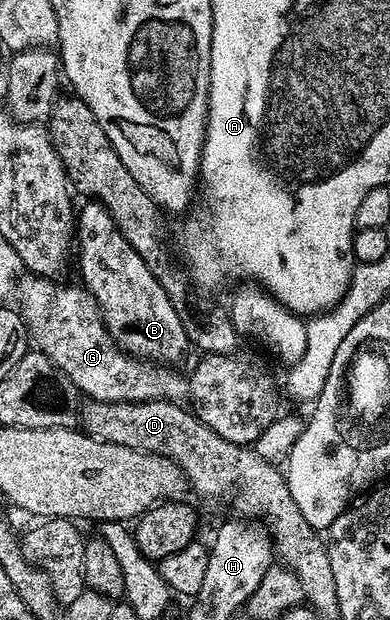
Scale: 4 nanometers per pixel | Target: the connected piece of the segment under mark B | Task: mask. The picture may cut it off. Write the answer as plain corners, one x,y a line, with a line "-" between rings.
85,202
85,205
80,205
79,215
75,220
75,238
81,244
81,280
85,283
85,288
90,292
92,303
96,304
101,310
101,316
105,319
105,331
109,333
110,338
117,343
117,347
128,352
130,356
160,364
162,366
177,366
177,363
185,356
185,351
190,351
191,345
187,338
187,330
183,330
183,321
181,316
175,310
175,306
171,306
171,298
167,298
167,290
163,290
163,286
159,286
159,282
155,278
155,274
151,274
151,270
147,266
147,262
135,250
135,246
131,246
131,242
127,242
127,238
123,238
123,234
119,230
119,226
115,226
115,218
111,218
111,214
101,204
96,202

